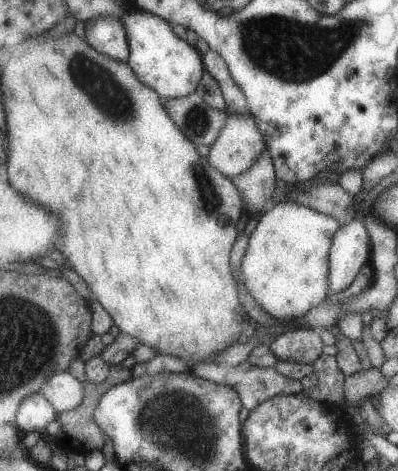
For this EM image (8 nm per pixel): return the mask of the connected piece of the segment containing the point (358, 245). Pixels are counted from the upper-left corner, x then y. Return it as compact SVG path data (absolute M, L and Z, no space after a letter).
M369 201L358 204L360 216L353 222L341 225L333 235L329 251L329 290L328 296L337 294L351 286L365 264L370 264L372 244L363 222Z

